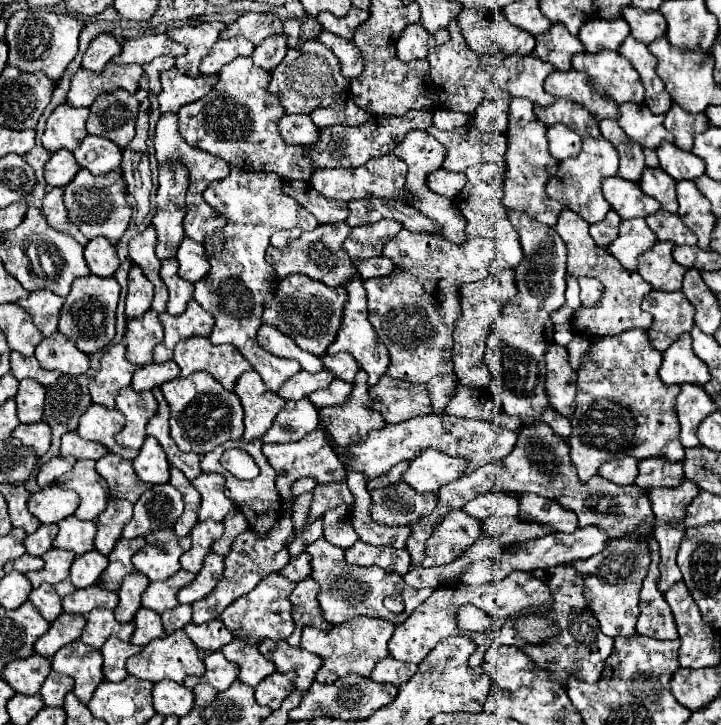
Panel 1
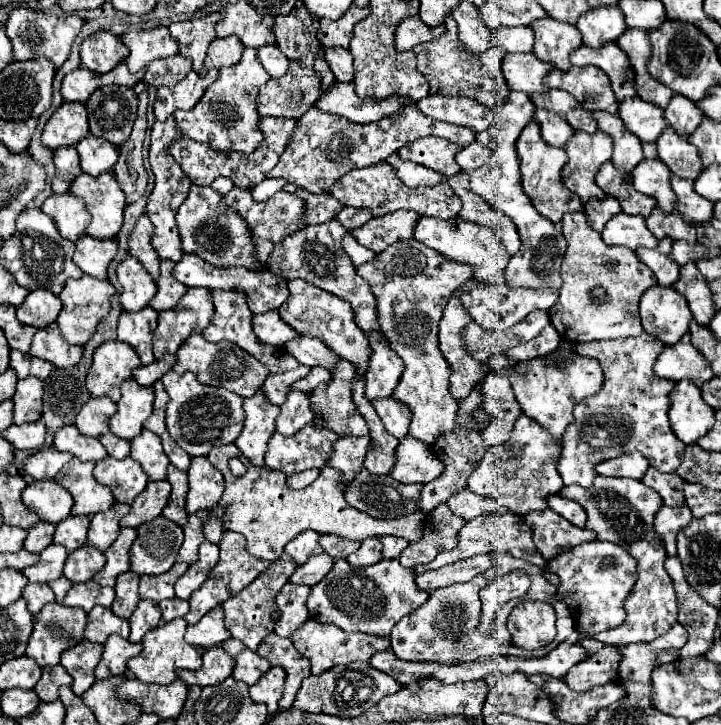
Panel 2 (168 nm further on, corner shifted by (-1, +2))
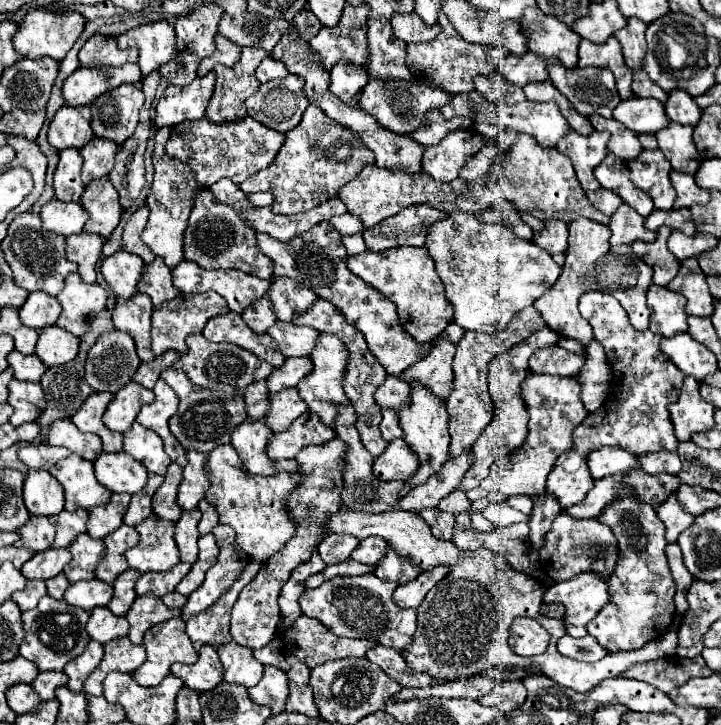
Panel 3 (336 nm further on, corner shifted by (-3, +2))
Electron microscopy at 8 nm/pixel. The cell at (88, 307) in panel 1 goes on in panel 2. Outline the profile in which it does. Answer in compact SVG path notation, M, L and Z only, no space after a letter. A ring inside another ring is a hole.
M86 274L78 280L66 282L66 286L60 294L62 312L58 314L58 320L56 320L62 336L70 344L78 344L78 346L88 344L92 340L92 336L96 334L96 328L98 328L100 320L112 310L112 296L114 294L116 294L116 288L108 280L96 280L96 278L86 276Z

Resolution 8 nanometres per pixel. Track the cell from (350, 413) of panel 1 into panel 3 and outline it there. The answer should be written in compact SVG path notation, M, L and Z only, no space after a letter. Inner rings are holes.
M320 332L318 340L316 340L316 346L312 348L310 352L310 360L314 364L312 372L308 376L304 376L300 382L298 382L298 390L300 390L300 396L306 400L308 408L312 412L316 412L320 416L320 420L332 428L332 422L336 418L336 406L340 402L348 402L344 390L342 390L342 378L344 378L344 362L348 360L348 352L346 352L346 346L340 342L340 338L332 336L332 334L326 334L326 332Z

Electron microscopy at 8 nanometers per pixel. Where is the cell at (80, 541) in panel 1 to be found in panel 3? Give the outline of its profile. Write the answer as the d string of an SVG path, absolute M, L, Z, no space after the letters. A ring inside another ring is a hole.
M62 510L58 516L50 516L50 522L56 528L56 540L54 540L54 548L68 548L74 538L82 532L86 532L86 522L88 522L88 512L86 510Z

